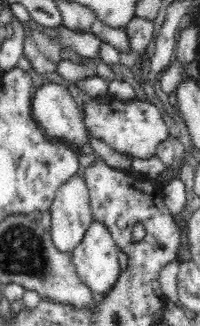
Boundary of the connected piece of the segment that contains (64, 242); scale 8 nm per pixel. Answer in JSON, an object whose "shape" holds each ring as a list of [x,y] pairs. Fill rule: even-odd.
{"shape":[[[75,175],[69,178],[65,184],[57,189],[55,198],[50,206],[51,231],[50,236],[54,245],[65,253],[70,253],[79,243],[82,242],[88,230],[88,226],[93,222],[91,212],[90,194],[85,182],[85,178]]]}

